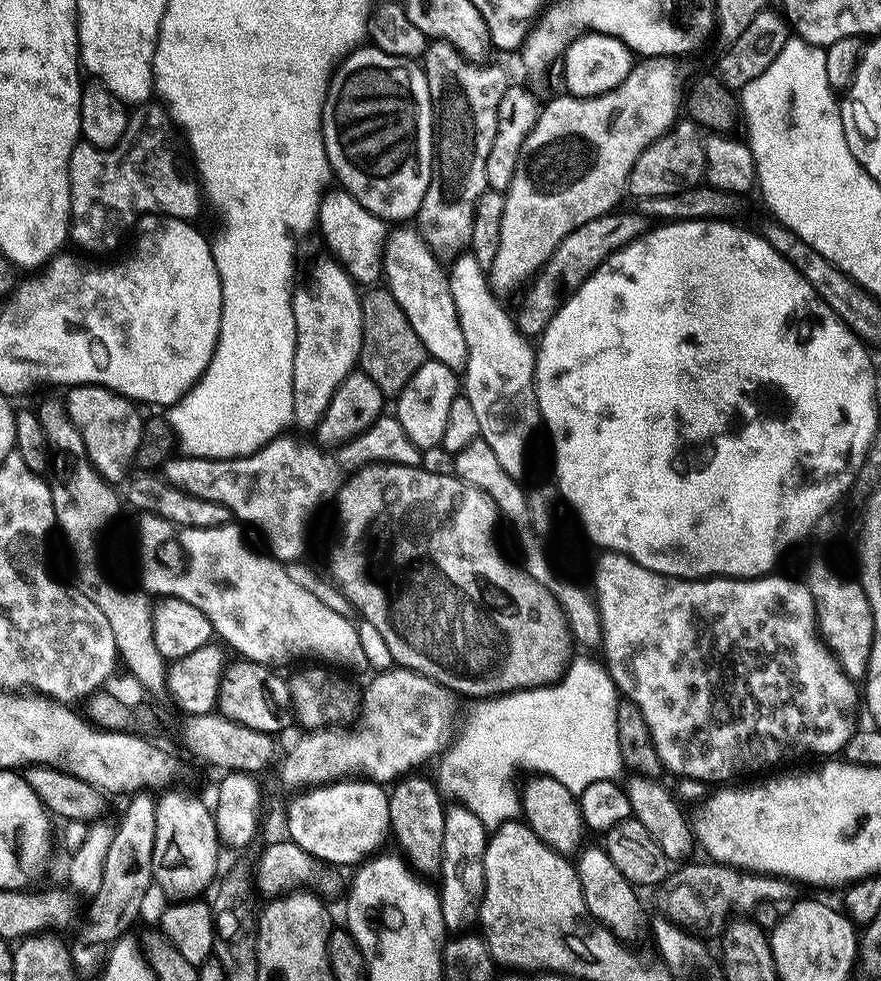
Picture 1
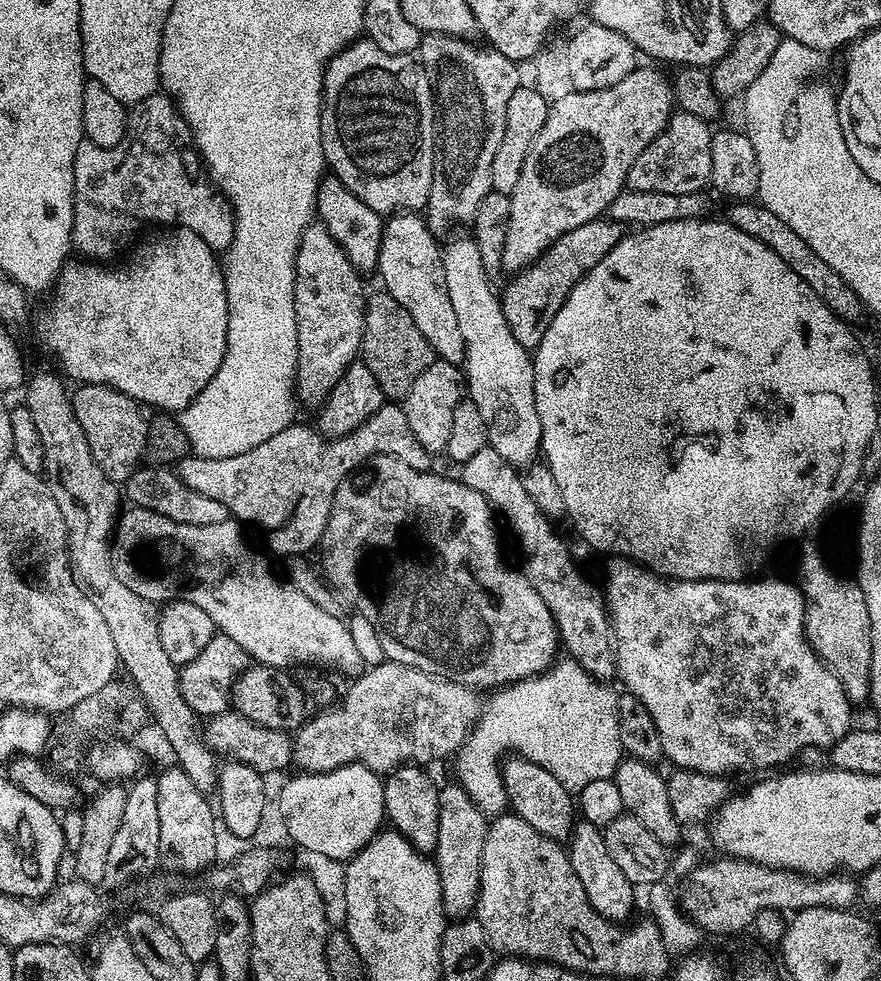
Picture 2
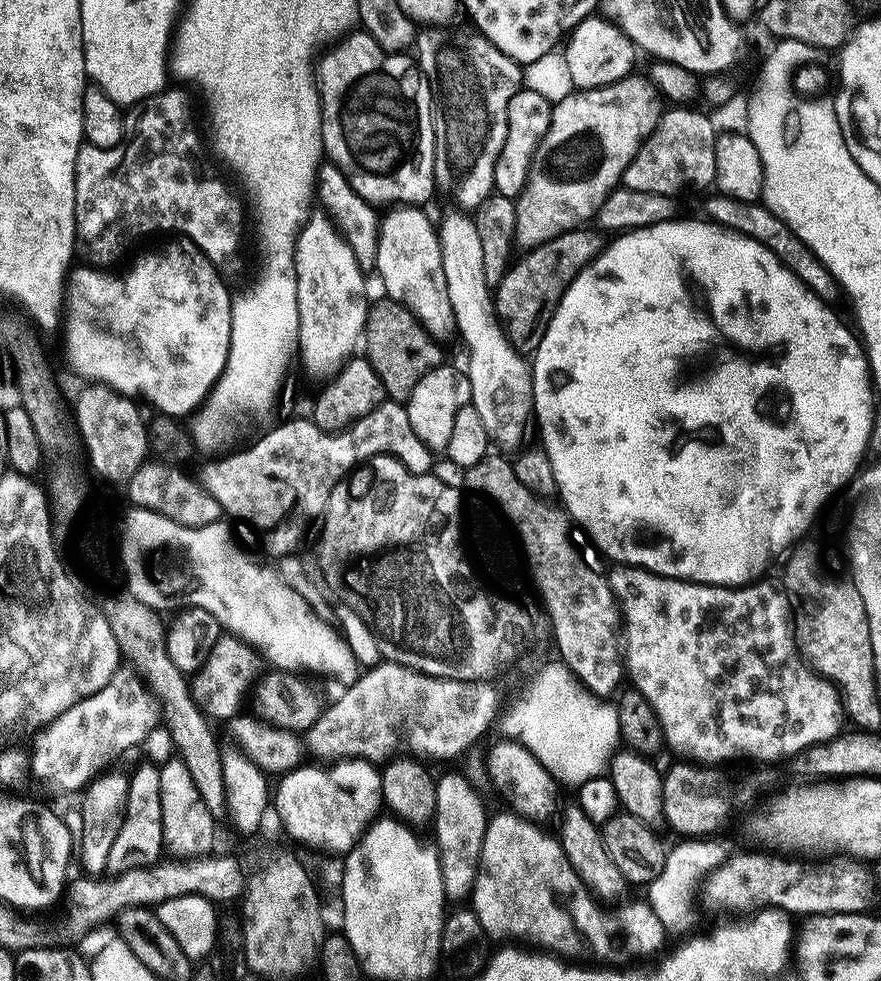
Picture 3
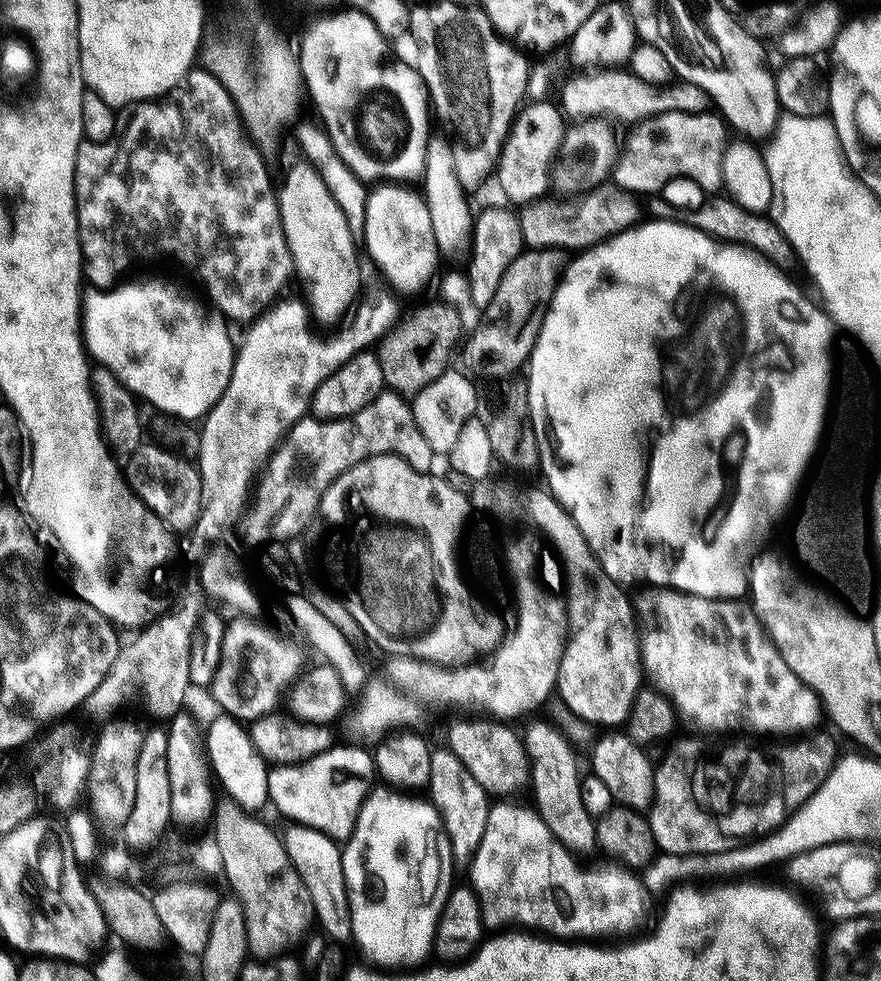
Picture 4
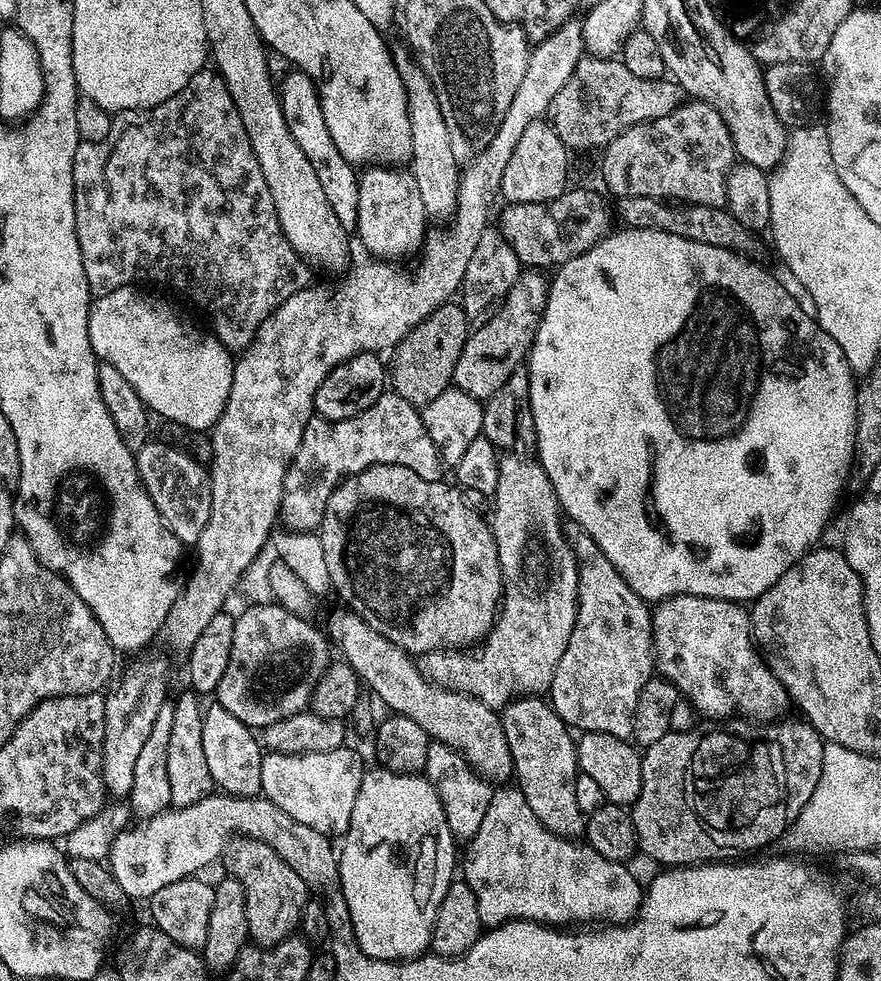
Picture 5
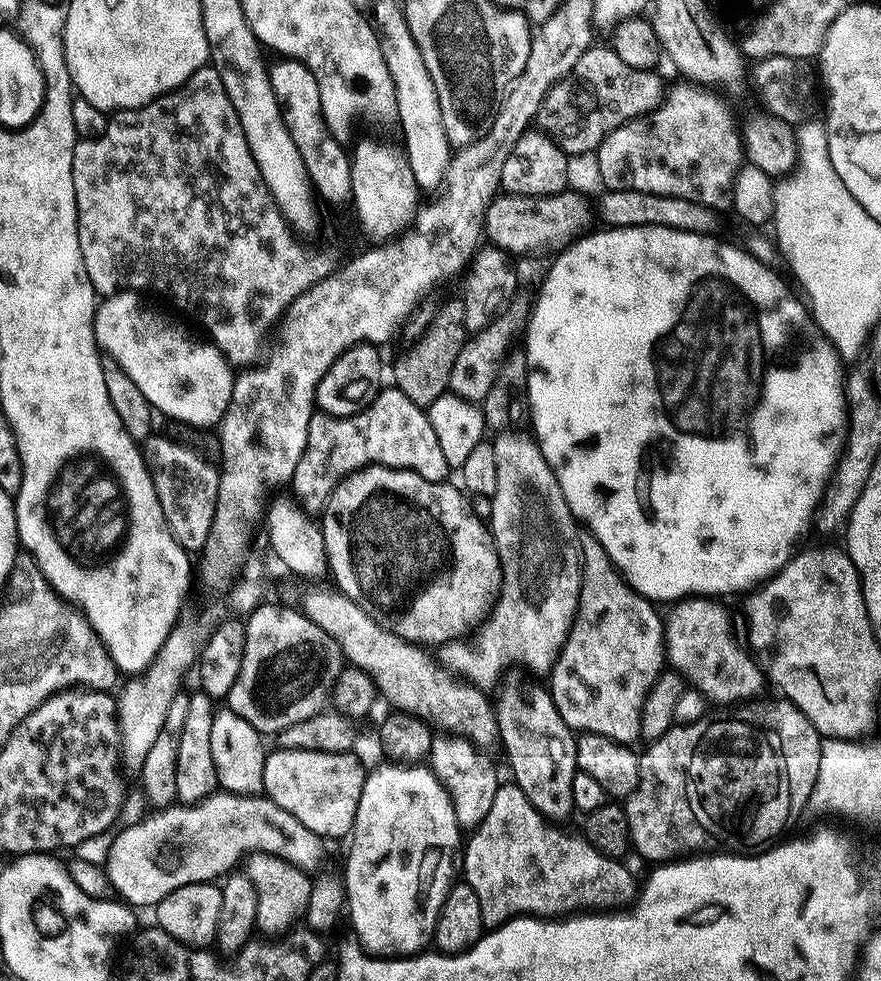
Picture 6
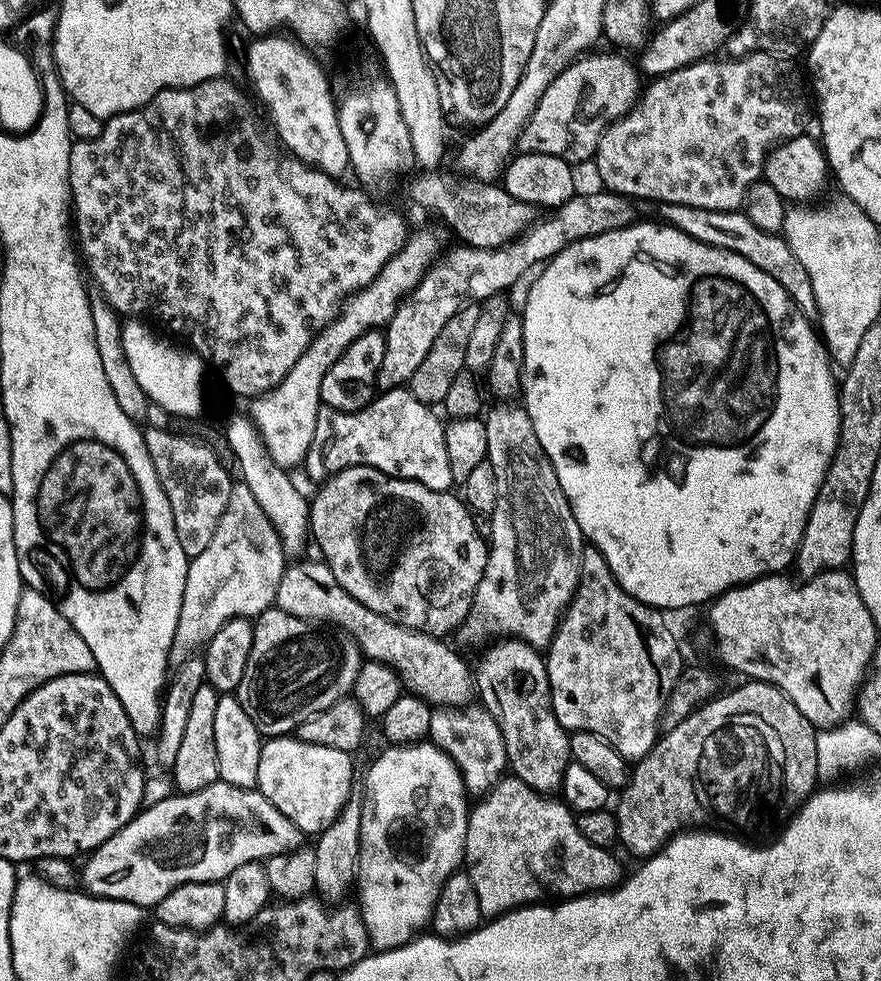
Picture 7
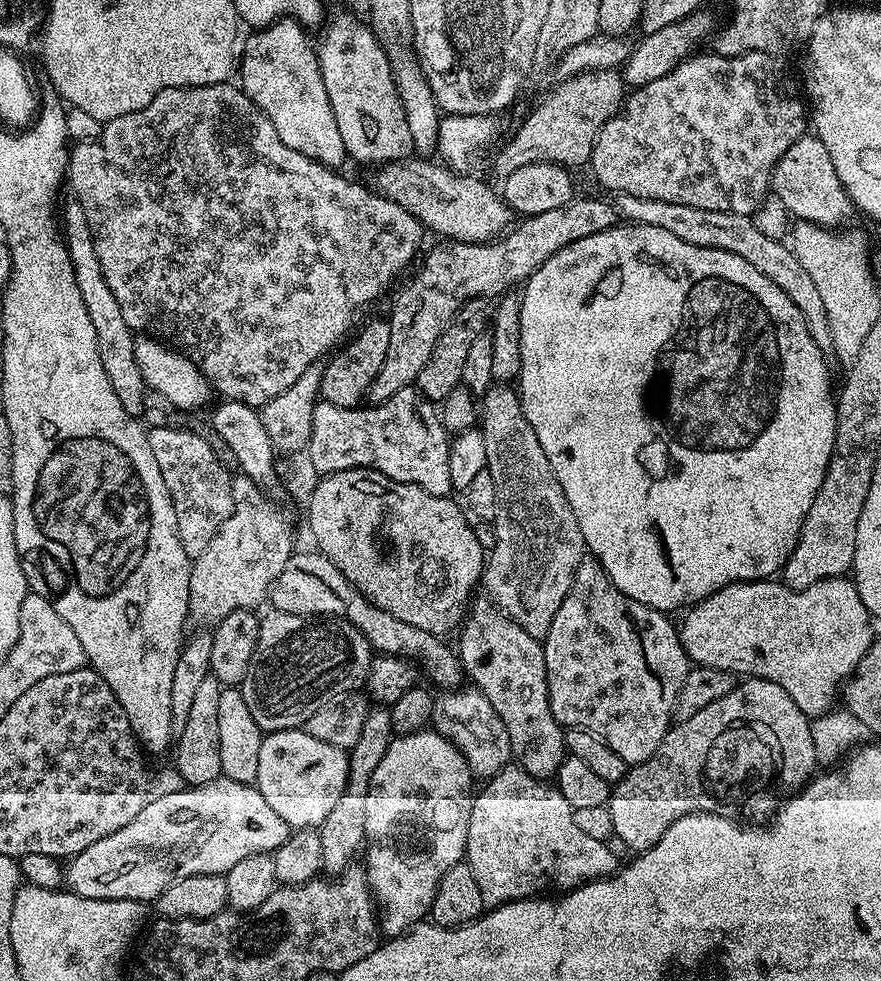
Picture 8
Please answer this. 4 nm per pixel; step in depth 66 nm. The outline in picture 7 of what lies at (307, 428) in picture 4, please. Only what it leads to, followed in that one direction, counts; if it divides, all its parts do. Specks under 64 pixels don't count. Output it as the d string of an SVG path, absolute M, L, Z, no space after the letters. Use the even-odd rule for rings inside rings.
M404 386L381 391L375 400L357 412L339 412L322 406L318 410L318 422L314 422L314 438L303 458L302 468L308 471L310 479L323 482L342 470L365 464L382 470L382 474L413 480L430 490L449 491L454 481L450 474L450 457L446 454L445 421L439 420L432 412L435 411L429 405L418 402L418 398L414 398L414 394Z

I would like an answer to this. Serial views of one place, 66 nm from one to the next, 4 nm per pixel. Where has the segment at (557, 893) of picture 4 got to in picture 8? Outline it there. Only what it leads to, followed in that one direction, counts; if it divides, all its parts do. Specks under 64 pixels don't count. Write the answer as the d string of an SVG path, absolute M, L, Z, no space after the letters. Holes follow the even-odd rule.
M509 766L492 777L483 785L484 789L480 793L475 793L472 801L472 809L470 810L470 822L468 823L468 847L466 849L466 862L470 866L470 870L474 870L474 879L478 882L478 890L482 894L482 902L485 909L503 908L505 904L513 904L516 900L526 900L529 898L539 897L547 888L560 888L559 890L571 890L580 888L583 884L589 884L592 880L603 880L605 876L613 875L617 871L618 863L613 855L604 845L604 841L598 838L589 838L586 834L578 831L578 825L574 823L574 814L570 802L566 802L566 798L562 798L560 789L551 783L543 780L535 780L530 774L526 774L526 770L522 770L519 766Z

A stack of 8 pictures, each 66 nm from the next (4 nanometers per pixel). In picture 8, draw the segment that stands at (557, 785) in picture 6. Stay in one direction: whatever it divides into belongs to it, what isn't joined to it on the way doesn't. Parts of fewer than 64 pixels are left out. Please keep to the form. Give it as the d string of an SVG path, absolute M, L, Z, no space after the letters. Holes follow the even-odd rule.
M484 604L477 608L475 605L459 629L458 659L463 671L472 675L471 683L498 710L498 718L502 718L506 734L510 734L512 760L535 780L547 781L562 766L566 749L565 729L554 718L548 701L543 643L526 634L526 630L495 607Z

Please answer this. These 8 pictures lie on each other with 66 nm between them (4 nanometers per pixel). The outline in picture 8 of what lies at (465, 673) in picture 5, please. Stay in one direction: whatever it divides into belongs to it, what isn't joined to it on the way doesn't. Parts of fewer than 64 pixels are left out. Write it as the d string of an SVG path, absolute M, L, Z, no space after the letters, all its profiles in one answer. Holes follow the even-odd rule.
M492 386L482 396L482 402L482 431L488 451L486 470L494 478L496 487L496 545L490 548L486 560L482 588L488 591L487 599L503 615L526 630L526 634L543 641L544 635L550 630L550 622L554 622L554 614L558 614L558 606L562 606L570 590L576 569L585 563L586 545L574 518L574 510L570 510L566 494L550 466L550 458L546 458L542 442L538 442L538 434L534 434L534 426L530 426L522 410L517 389L512 386Z

